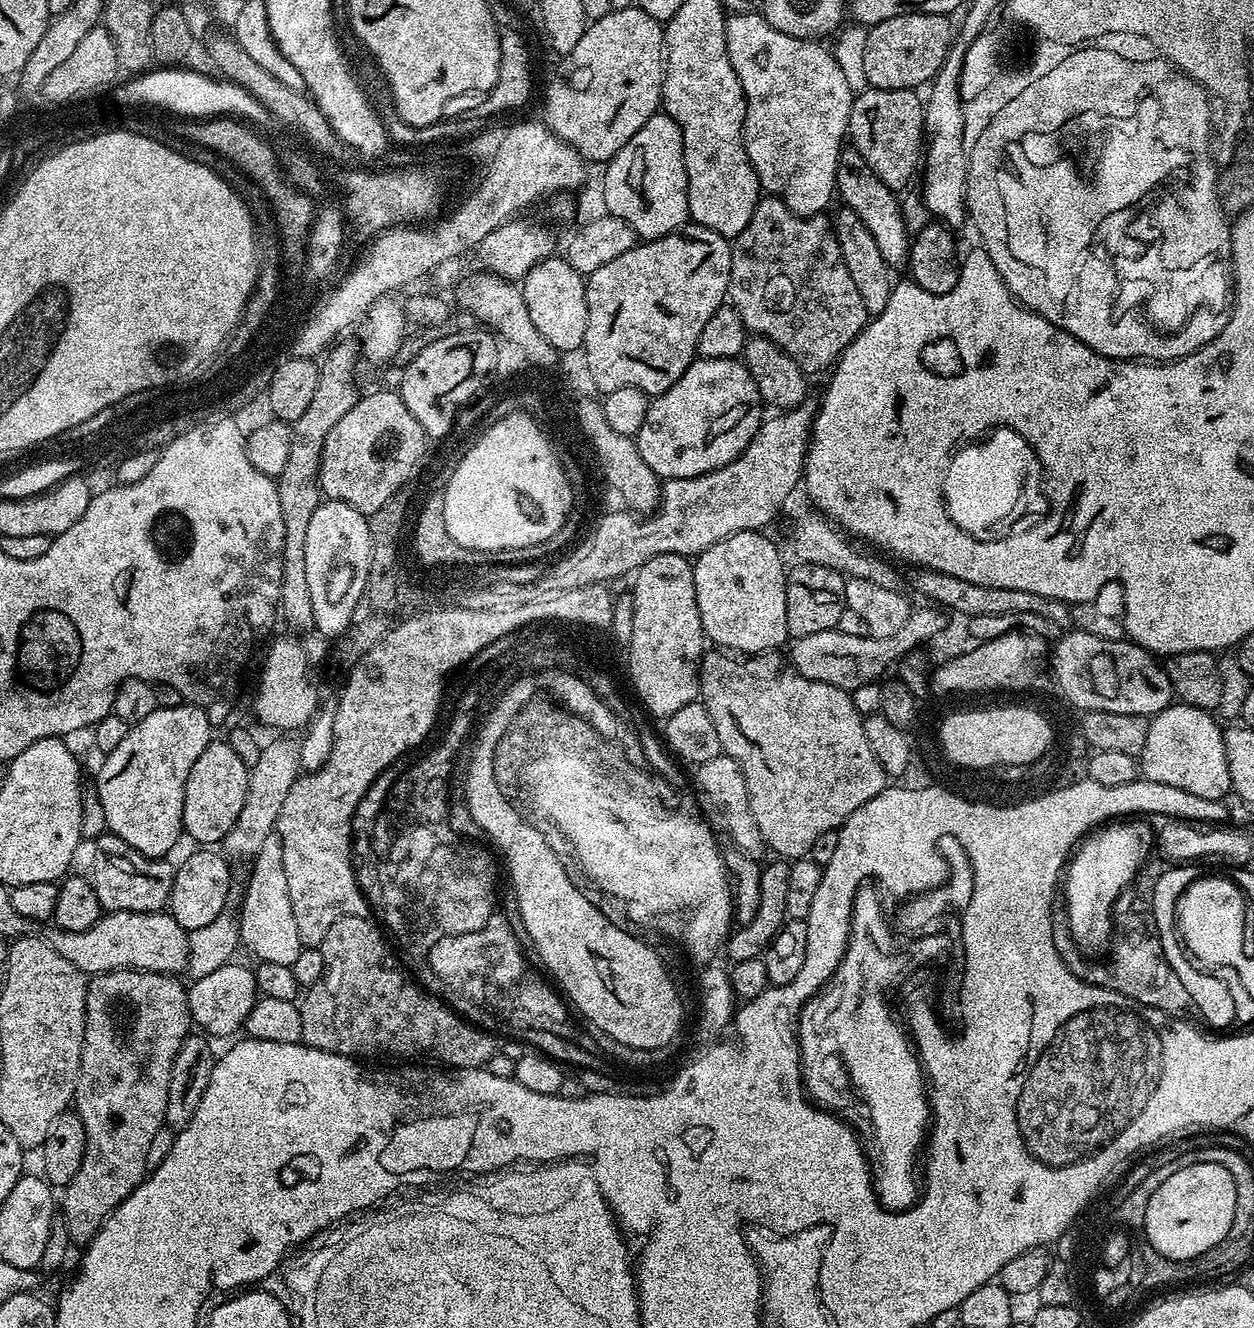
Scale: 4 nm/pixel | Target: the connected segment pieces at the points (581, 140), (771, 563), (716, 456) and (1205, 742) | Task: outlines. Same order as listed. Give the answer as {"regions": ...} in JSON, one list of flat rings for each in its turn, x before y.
{"regions":[[[629,6,606,14,600,20,591,21,585,27,578,46,563,57,556,77,544,92,543,123,549,132,569,144,585,161,611,160,613,154,622,150,626,142,638,132,641,126,657,115,662,104,660,85,662,69,666,59,664,28,661,21,650,18,639,6]],[[760,530,739,532,711,544,695,557,692,573,696,587,696,601,700,611,700,625,713,645,732,654,768,654,789,639,786,626,786,561,778,544,764,537]],[[693,359,682,378,678,378,678,382,670,386,670,390,649,403,646,422,642,422,634,437,642,454,642,462,646,462,646,466,650,466,650,470,654,470,664,480,694,478,718,470,731,460,737,460,748,449,748,443,762,427,760,408,762,409,762,401,756,383,739,359]],[[1176,702,1151,717,1146,746,1138,757,1143,779,1174,786,1207,800,1227,797,1232,779,1225,760,1222,728,1208,716,1211,715,1205,709]]]}

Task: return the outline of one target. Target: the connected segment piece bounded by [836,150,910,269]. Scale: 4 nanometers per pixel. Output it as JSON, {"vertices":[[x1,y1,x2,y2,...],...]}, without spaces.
{"vertices":[[852,150,845,151,840,157,840,166,836,169,836,188,838,196,844,199,843,207,853,212,862,226,873,236,883,263,889,269,903,269,908,262,910,232,904,229,904,220,900,217,900,204,892,197,895,196,893,189,885,187,867,171,864,161]]}

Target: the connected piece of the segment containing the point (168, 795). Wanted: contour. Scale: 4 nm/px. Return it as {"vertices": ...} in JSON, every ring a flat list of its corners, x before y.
{"vertices":[[185,702,173,708,156,707,136,724,131,725,118,745,118,750,103,757,104,765,100,768,100,777,96,780,94,791,100,797,102,810,106,810,108,832,118,839,125,840,133,853,141,852,144,856,164,856,182,837,184,826,184,787,186,778,198,762,198,754,206,750,213,739,208,713,197,708,191,702]]}

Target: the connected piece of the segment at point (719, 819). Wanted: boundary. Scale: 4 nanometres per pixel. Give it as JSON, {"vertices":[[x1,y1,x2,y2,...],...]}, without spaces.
{"vertices":[[721,754,718,758,710,758,710,762,695,765,694,772,697,788,695,791,698,793,698,804,703,815,717,829,720,827,725,832,723,835,733,840,747,856,760,858,760,855,766,852,766,845,758,830,758,822,754,822,746,778,738,761,732,756]]}

